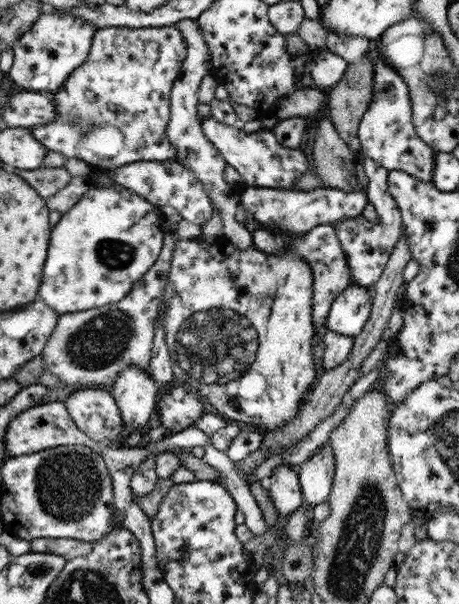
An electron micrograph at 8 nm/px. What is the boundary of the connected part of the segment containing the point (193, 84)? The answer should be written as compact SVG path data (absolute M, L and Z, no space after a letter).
M184 19L175 25L184 36L184 41L188 46L187 59L183 63L183 71L180 77L175 81L175 87L171 91L171 119L168 123L168 140L177 148L177 157L175 160L187 166L197 179L204 185L213 207L221 216L224 225L224 237L228 239L239 251L243 251L254 245L252 235L243 223L235 220L237 209L239 209L240 197L244 186L230 185L224 180L224 171L227 167L226 161L219 153L219 150L205 138L203 134L203 126L201 125L201 117L197 114L197 105L199 105L198 91L199 84L212 69L211 54L202 31L200 30L197 20Z

